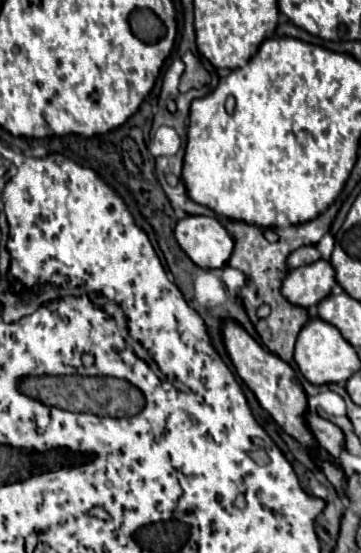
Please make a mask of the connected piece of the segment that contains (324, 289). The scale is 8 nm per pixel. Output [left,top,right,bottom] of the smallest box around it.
[282,259,336,307]

